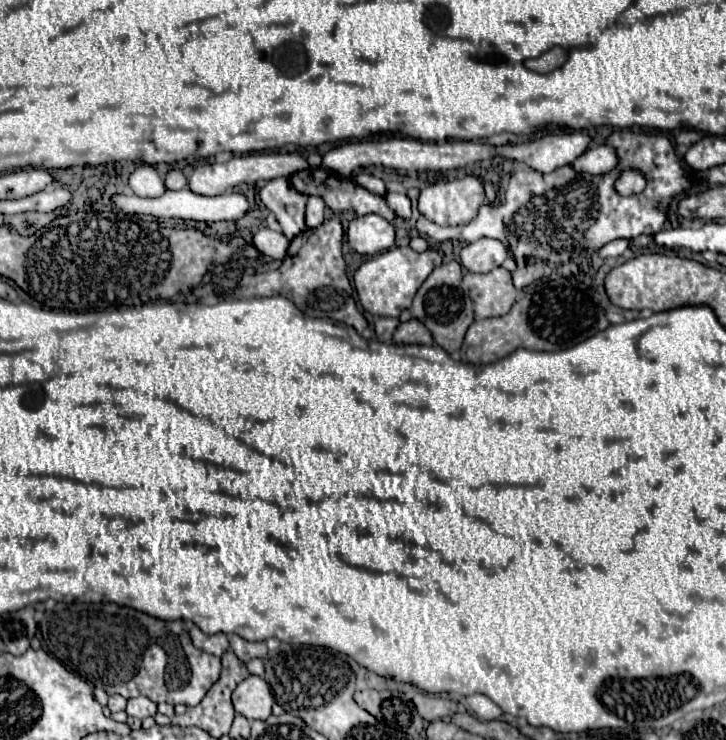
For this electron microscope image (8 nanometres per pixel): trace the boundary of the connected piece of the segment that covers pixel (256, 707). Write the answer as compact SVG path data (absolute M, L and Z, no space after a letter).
M247 676L237 684L233 692L235 712L243 714L249 720L267 720L271 716L273 704L275 698L271 694L271 688L261 676Z

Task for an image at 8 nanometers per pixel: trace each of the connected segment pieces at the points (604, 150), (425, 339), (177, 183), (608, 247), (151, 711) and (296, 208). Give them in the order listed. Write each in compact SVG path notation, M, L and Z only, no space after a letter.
M593 144L585 154L581 154L581 158L577 158L577 162L573 162L573 170L599 176L599 174L611 172L617 164L619 164L619 156L615 148L605 144L603 146Z
M411 318L397 326L393 340L397 344L433 344L431 332L425 328L425 324L417 318Z
M171 170L165 176L165 186L167 186L167 190L183 190L187 186L187 178L183 176L181 170Z
M613 240L613 242L605 244L605 246L599 250L599 256L601 256L601 258L617 258L617 256L621 256L627 248L629 248L628 240Z
M137 696L137 698L127 700L125 712L127 712L129 716L135 716L135 718L143 720L143 718L147 718L147 716L155 716L155 714L157 714L157 704L151 702L151 700L145 698L145 696Z
M289 178L269 180L269 184L259 190L259 198L277 216L287 240L293 240L307 229L304 212L308 197L293 190Z

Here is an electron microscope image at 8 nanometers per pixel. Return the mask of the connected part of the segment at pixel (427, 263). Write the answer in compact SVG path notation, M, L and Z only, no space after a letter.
M409 246L391 248L387 252L381 252L369 260L365 260L353 276L359 302L373 316L395 316L397 318L401 314L401 310L411 308L413 296L419 290L419 286L441 264L443 264L443 258L441 258L439 250L433 250L433 248L429 248L421 254L411 250Z

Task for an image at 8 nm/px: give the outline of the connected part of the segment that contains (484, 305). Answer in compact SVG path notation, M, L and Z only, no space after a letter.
M497 266L487 274L465 274L463 284L469 290L475 306L475 318L503 316L511 310L517 298L517 290L511 282L511 274Z

